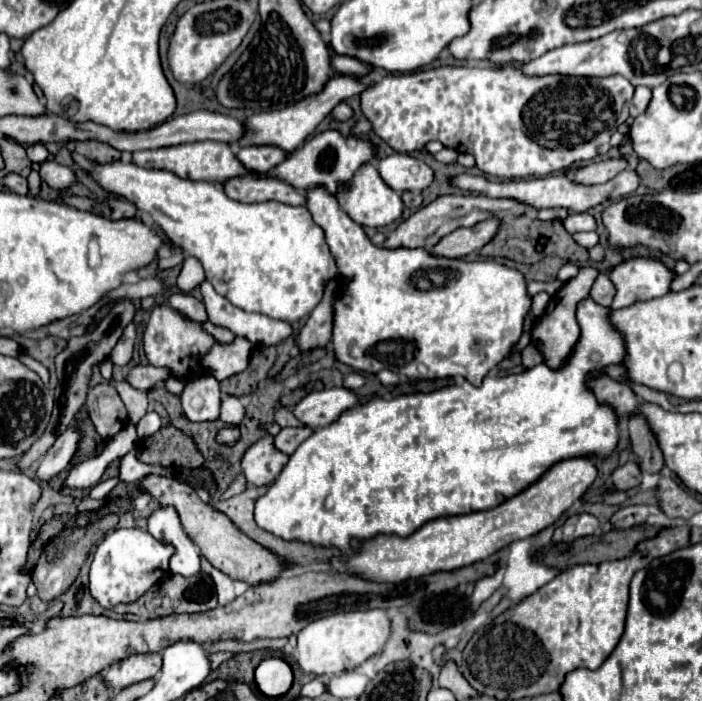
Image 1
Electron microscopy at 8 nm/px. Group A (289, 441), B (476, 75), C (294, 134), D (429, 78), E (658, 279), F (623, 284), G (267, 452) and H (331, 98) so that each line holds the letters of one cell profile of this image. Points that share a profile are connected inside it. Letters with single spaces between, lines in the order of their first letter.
A
B D
C H
E F
G

